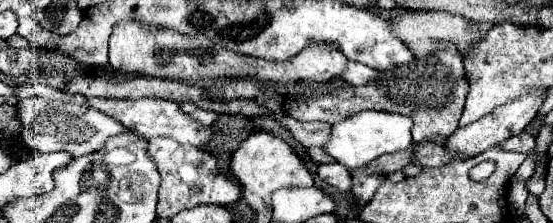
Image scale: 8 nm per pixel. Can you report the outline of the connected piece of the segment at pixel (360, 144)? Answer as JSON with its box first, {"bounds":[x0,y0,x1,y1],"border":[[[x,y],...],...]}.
{"bounds":[323,111,411,171],"border":[[[361,111],[347,119],[341,119],[331,125],[329,139],[323,145],[323,151],[331,155],[337,163],[345,165],[349,171],[357,169],[359,165],[367,165],[381,155],[395,153],[405,149],[411,143],[411,119],[395,113],[379,113],[379,111]]]}

